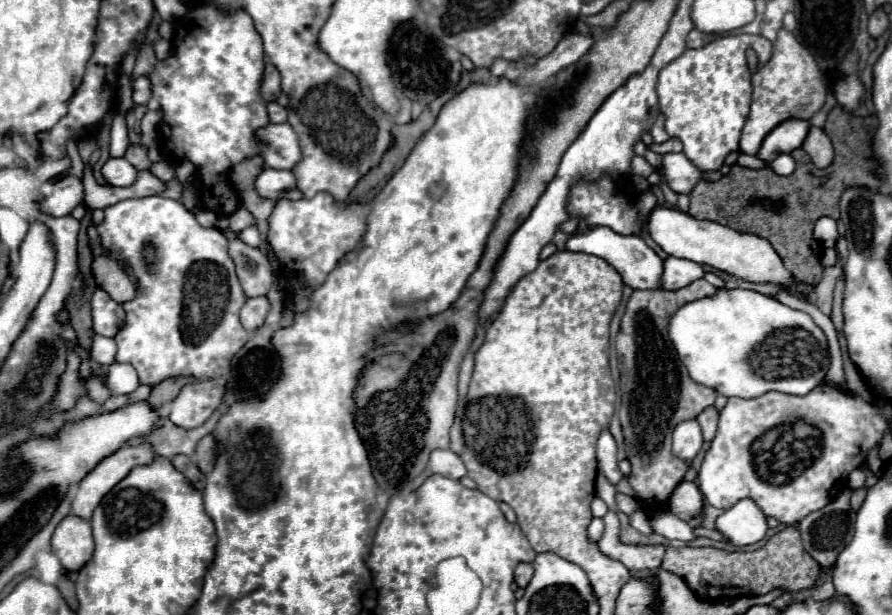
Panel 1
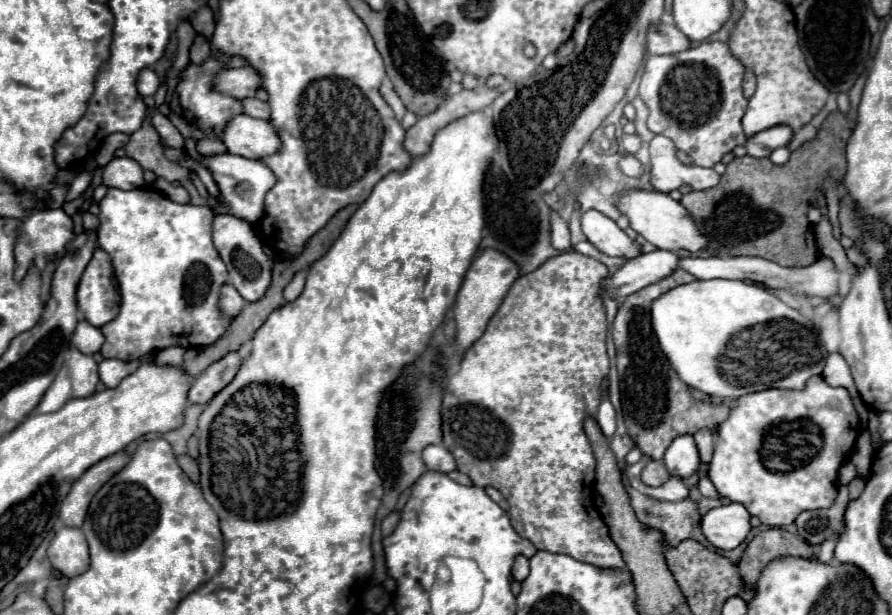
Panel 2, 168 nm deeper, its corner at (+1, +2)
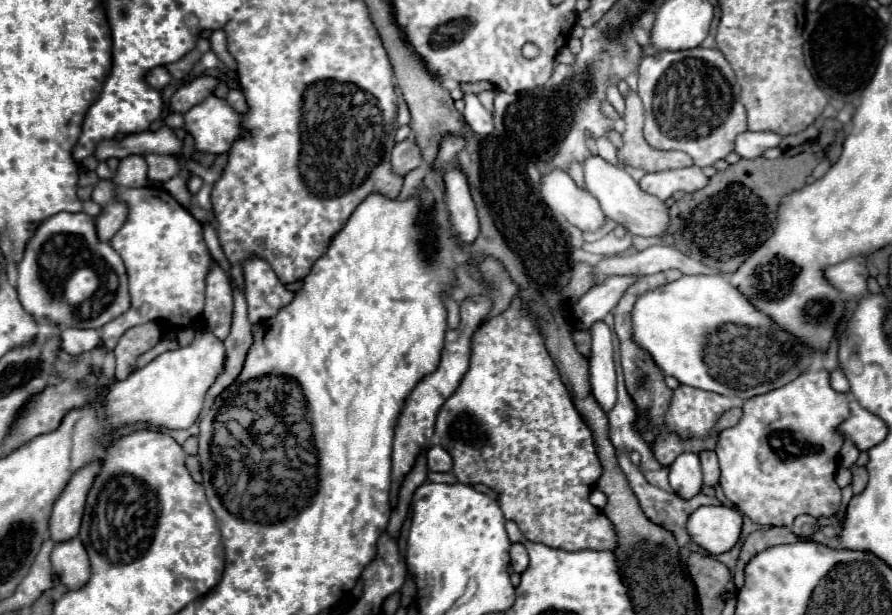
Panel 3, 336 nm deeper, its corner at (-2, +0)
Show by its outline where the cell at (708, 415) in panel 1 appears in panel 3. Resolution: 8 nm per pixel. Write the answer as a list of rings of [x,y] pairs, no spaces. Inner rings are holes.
[[[701,450],[699,458],[701,458],[701,466],[703,466],[703,484],[705,486],[715,486],[719,482],[717,454],[713,450]]]

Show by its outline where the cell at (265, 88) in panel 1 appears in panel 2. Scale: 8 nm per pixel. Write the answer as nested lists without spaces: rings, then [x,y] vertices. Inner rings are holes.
[[[250,66],[234,68],[234,70],[224,68],[216,74],[214,90],[242,100],[246,96],[254,96],[254,92],[260,88],[260,82],[262,78]]]

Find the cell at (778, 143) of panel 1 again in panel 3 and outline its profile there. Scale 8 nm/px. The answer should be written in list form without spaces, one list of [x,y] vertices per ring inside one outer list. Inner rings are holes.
[[[743,132],[735,140],[735,152],[741,158],[759,158],[765,150],[781,144],[781,136],[775,132]]]

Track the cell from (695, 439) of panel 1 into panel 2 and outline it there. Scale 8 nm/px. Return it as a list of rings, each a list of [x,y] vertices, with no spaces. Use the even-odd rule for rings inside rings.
[[[678,436],[664,454],[666,470],[682,480],[690,478],[700,468],[698,448],[692,436]]]

